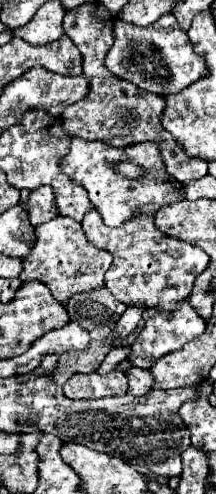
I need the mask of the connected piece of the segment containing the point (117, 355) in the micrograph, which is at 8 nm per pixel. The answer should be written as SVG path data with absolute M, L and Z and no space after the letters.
M115 346L109 354L107 354L107 360L99 366L99 370L97 372L109 372L109 370L113 370L121 360L125 360L127 356L129 356L129 348L127 346Z

